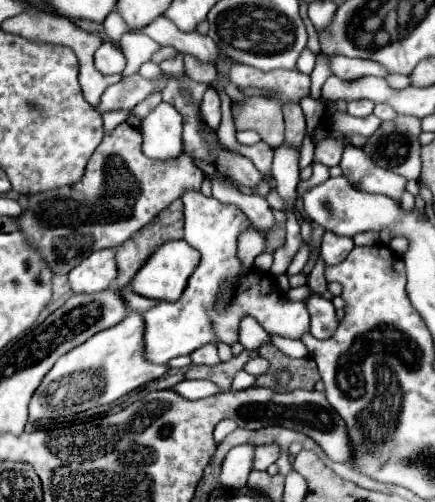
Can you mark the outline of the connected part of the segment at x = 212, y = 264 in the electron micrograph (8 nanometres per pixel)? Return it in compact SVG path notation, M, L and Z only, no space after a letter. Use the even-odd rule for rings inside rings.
M188 192L184 202L184 240L200 252L200 264L188 278L182 296L176 302L158 302L144 312L146 322L146 354L150 362L166 364L170 358L192 354L204 344L228 344L238 342L238 328L244 316L252 316L270 336L300 340L308 332L310 316L304 302L290 300L274 282L270 272L246 272L238 258L238 236L248 228L254 228L246 214L234 204L216 202L202 192ZM230 286L230 300L218 310L218 300L224 288Z

